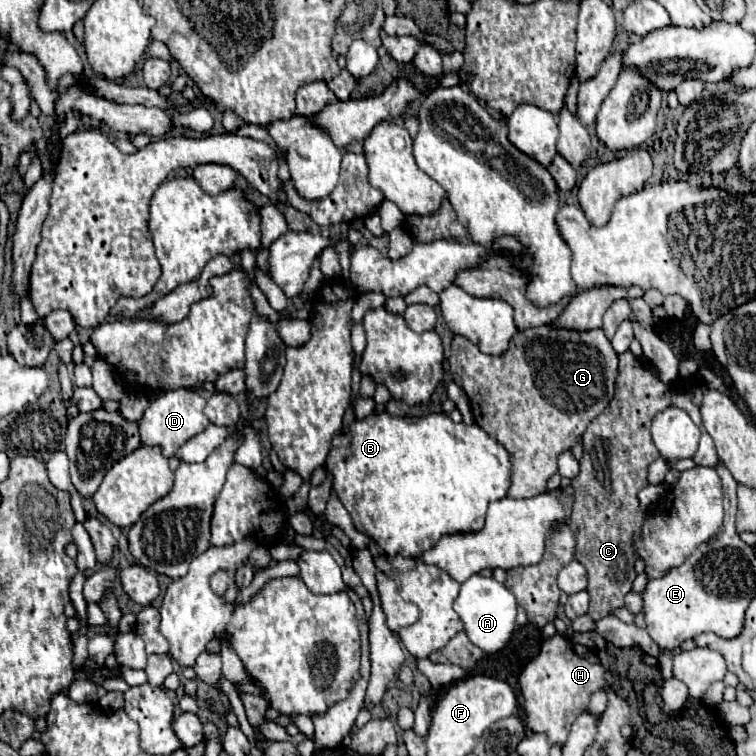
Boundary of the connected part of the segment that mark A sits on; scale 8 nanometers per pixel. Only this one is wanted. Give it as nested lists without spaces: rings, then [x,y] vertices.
[[[478,574],[470,576],[460,586],[460,592],[454,600],[454,610],[458,612],[470,642],[488,654],[504,648],[504,644],[512,636],[512,630],[516,624],[516,598],[512,592],[506,590],[504,584],[496,582],[494,578],[486,578]]]

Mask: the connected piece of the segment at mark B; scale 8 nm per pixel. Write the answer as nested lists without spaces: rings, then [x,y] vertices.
[[[386,412],[370,414],[360,422],[352,422],[348,434],[336,434],[324,466],[334,474],[334,490],[352,514],[356,528],[372,536],[386,554],[402,554],[406,558],[422,556],[444,534],[472,534],[482,530],[488,504],[506,498],[512,480],[512,460],[504,444],[490,438],[480,426],[456,424],[446,414],[420,418],[394,418]]]

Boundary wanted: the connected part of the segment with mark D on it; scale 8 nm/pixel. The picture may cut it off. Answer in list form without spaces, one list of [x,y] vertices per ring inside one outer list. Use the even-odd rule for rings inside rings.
[[[172,390],[160,394],[150,406],[146,408],[142,420],[140,420],[140,436],[146,446],[162,446],[162,454],[166,458],[174,456],[178,448],[188,442],[192,436],[200,434],[206,426],[210,426],[210,420],[204,416],[204,406],[206,400],[196,392],[196,390]]]

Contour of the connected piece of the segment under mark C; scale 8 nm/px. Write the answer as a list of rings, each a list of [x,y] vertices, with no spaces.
[[[632,352],[618,354],[618,376],[614,384],[614,396],[606,410],[590,422],[586,432],[582,434],[584,454],[580,458],[580,474],[572,480],[574,486],[574,508],[568,520],[570,530],[576,536],[576,560],[588,570],[588,594],[590,594],[590,610],[588,614],[598,622],[600,618],[612,614],[612,610],[624,606],[624,596],[630,592],[632,582],[636,578],[634,562],[636,548],[634,540],[642,532],[644,512],[640,512],[638,492],[648,486],[648,466],[660,456],[652,438],[650,438],[650,422],[652,418],[670,406],[670,388],[658,378],[656,372],[648,370],[640,360],[632,356]]]

